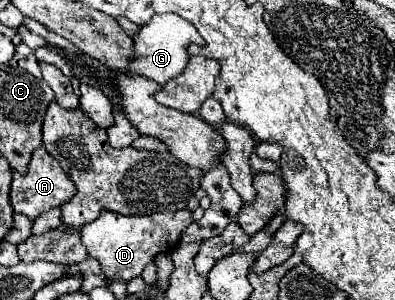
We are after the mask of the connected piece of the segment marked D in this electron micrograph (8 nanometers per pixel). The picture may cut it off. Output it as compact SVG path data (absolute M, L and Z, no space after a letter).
M182 209L180 213L156 213L146 217L126 217L112 211L102 211L100 217L84 227L80 227L82 243L88 249L88 257L96 259L102 267L102 273L108 279L130 281L142 273L142 269L154 261L158 253L172 251L178 241L180 233L192 223L192 213Z

